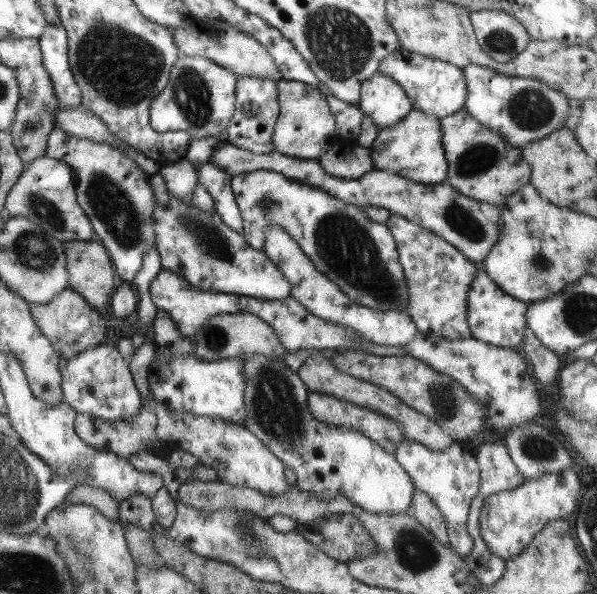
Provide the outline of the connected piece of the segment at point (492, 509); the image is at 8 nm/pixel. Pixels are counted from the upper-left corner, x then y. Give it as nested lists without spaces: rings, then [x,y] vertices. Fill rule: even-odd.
[[[574,468],[559,470],[541,478],[527,479],[513,490],[496,492],[484,498],[478,518],[482,539],[487,548],[503,560],[515,559],[548,522],[567,519],[575,511],[577,496],[581,494],[579,472]]]

